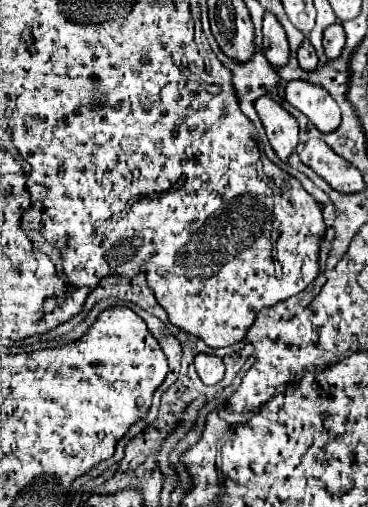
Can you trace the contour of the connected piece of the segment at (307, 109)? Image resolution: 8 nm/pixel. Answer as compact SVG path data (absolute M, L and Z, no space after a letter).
M303 79L289 81L285 87L285 99L293 107L297 107L303 115L307 115L309 121L321 133L331 133L341 123L341 111L337 107L337 103L319 85L307 83Z

